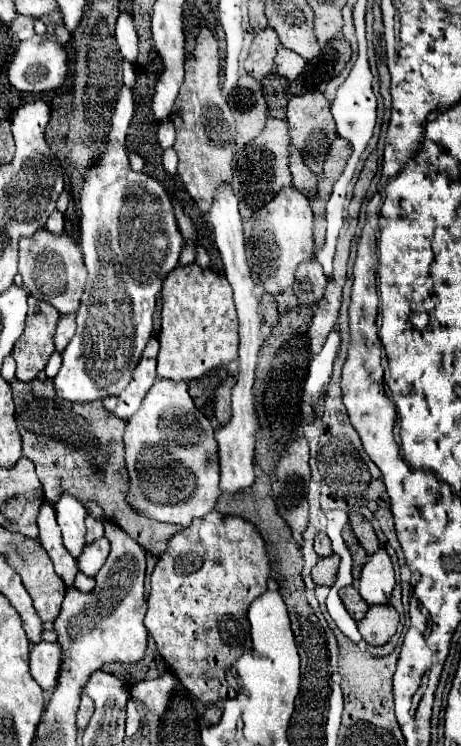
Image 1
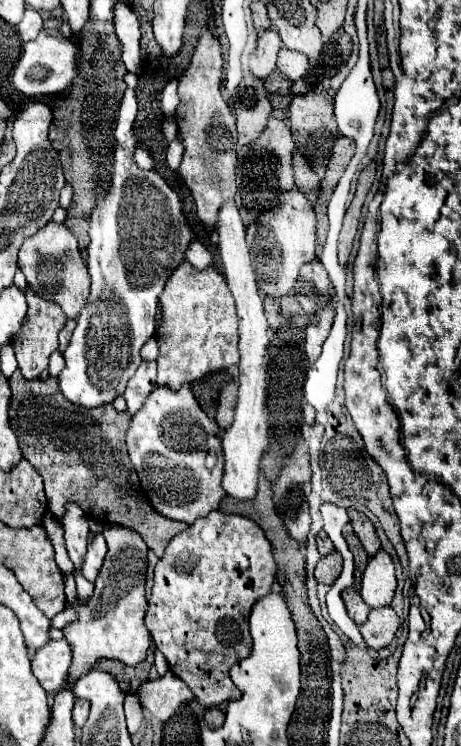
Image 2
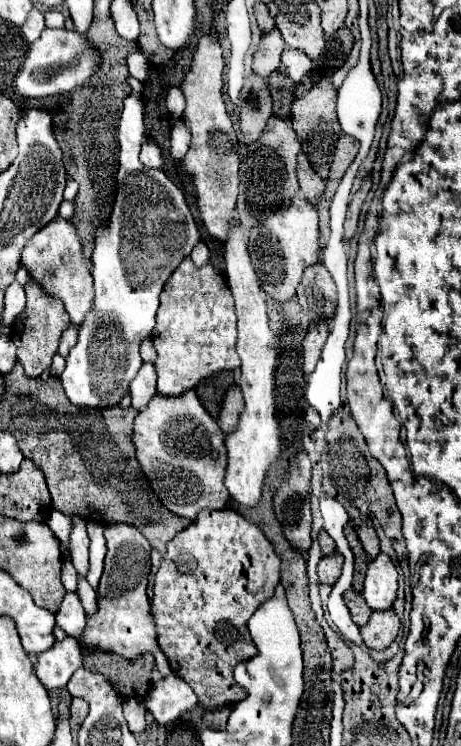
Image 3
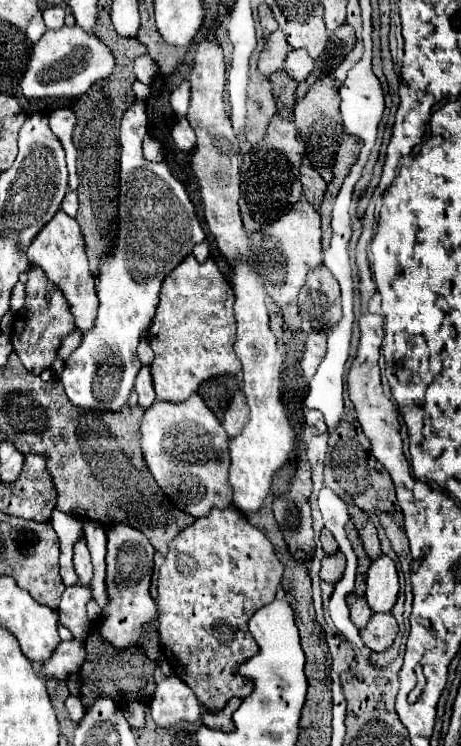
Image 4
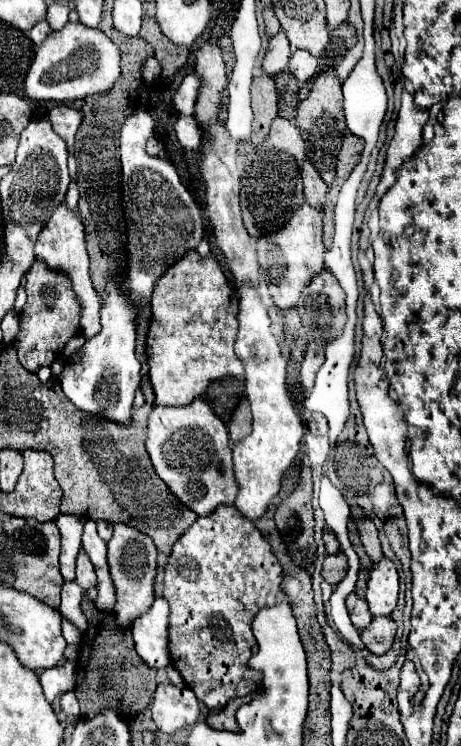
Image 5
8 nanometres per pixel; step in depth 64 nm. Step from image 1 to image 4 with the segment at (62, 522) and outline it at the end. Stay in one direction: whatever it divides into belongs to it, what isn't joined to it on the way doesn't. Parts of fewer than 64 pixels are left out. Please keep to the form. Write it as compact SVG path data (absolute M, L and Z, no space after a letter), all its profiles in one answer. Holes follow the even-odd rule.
M80 538L74 546L74 568L76 568L76 574L78 574L78 582L82 586L90 586L92 582L92 562L90 562L90 552L86 548L86 542L84 538Z

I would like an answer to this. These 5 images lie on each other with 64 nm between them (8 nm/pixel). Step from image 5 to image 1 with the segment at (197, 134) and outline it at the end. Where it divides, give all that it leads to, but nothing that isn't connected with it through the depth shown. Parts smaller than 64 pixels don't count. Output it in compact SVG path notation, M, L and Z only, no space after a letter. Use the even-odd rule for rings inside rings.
M168 148L168 150L164 150L162 162L164 162L164 170L166 170L166 172L170 172L170 174L176 174L176 166L178 166L178 154L174 152L174 148Z

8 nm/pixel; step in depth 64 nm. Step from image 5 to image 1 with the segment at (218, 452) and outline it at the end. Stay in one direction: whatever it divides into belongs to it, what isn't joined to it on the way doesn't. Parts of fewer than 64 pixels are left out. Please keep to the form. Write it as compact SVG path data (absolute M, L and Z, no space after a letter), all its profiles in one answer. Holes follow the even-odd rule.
M156 380L146 398L142 400L140 410L128 420L124 432L126 446L126 464L130 474L130 506L160 522L172 522L180 526L190 526L194 518L202 518L214 510L220 490L220 464L218 464L218 444L214 440L214 426L210 420L194 406L194 400L188 394L188 382L170 382Z

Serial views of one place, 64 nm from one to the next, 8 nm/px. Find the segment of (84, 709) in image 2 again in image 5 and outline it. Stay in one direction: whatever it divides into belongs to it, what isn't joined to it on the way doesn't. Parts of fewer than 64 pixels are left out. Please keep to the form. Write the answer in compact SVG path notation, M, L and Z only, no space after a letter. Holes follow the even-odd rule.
M66 692L66 694L62 694L62 698L60 698L60 706L62 706L62 710L68 714L68 720L70 720L70 722L76 722L76 720L78 720L78 716L80 716L80 708L78 708L78 700L76 700L74 692Z

